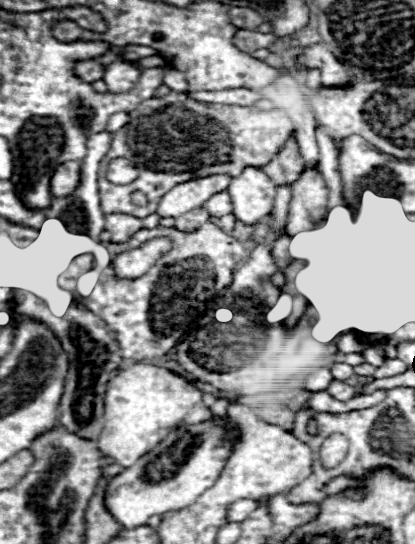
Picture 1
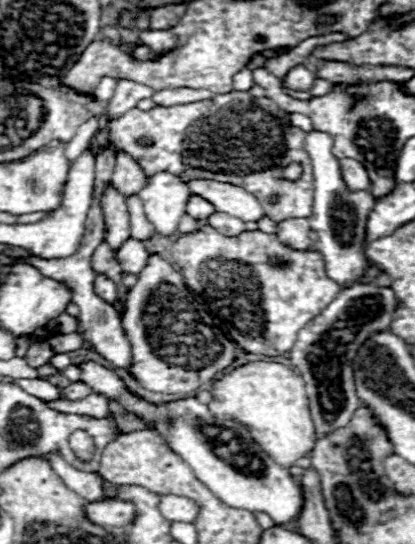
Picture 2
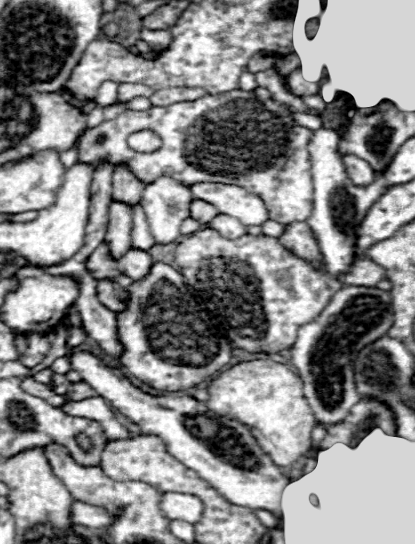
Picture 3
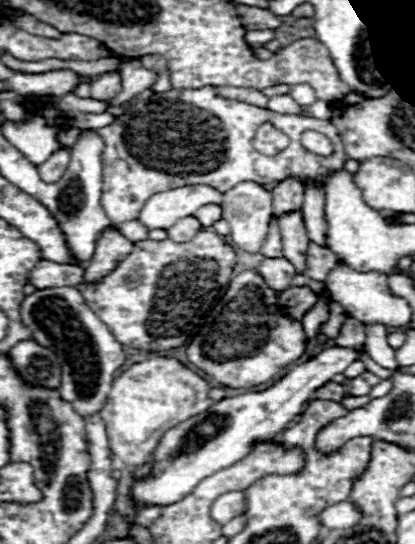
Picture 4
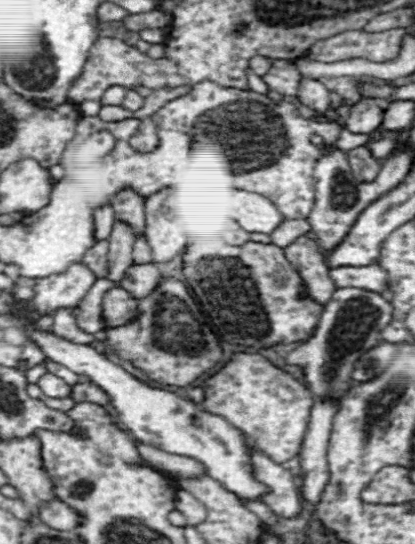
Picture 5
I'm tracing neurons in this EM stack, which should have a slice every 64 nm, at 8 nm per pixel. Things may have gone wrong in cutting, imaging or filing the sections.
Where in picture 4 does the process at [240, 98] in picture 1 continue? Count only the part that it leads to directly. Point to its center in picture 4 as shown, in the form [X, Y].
[251, 96]

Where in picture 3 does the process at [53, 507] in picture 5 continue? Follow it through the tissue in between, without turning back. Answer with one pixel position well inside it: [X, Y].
[84, 516]

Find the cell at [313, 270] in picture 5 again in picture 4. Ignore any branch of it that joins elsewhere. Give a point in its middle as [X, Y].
[111, 249]

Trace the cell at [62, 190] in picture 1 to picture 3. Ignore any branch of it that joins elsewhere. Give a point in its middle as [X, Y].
[360, 172]

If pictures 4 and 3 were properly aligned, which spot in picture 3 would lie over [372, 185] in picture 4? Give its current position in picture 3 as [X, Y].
[42, 185]

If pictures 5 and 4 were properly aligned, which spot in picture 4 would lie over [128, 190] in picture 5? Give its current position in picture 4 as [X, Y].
[286, 190]

